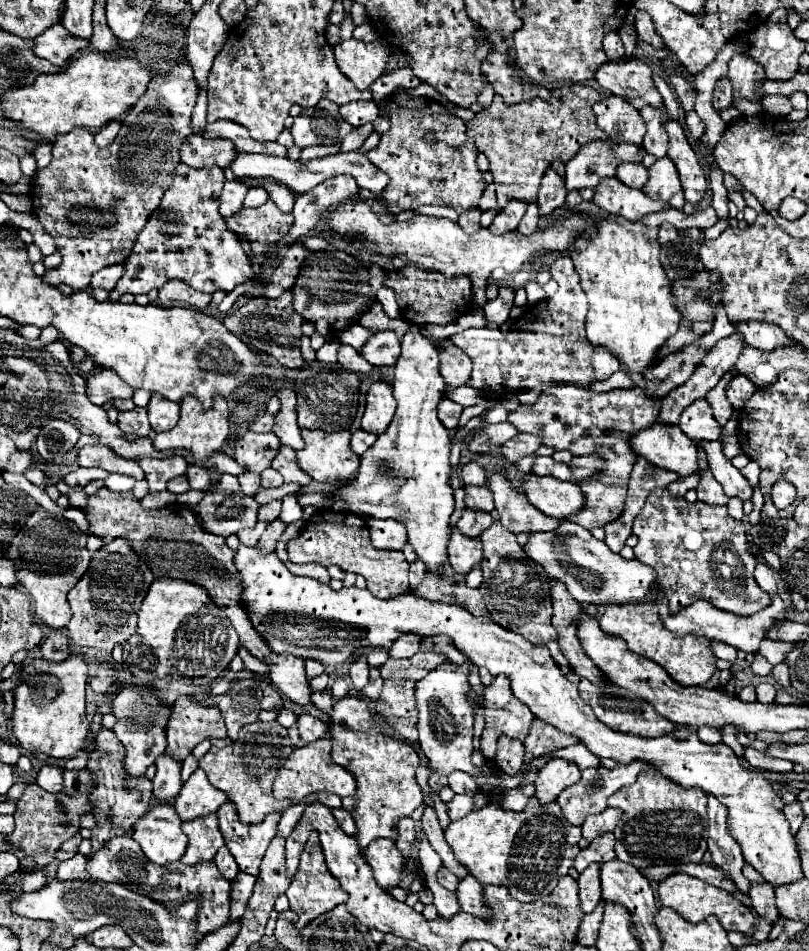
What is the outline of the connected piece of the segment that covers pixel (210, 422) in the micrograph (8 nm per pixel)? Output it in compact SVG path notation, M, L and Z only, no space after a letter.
M187 396L181 400L181 416L179 422L175 424L175 428L171 428L169 432L161 432L155 436L153 446L157 450L169 450L169 448L183 448L193 452L193 456L197 460L205 460L209 458L215 450L219 450L223 446L223 442L229 438L229 408L225 398L215 396L215 402L209 410L203 408L203 404L195 398L195 396Z

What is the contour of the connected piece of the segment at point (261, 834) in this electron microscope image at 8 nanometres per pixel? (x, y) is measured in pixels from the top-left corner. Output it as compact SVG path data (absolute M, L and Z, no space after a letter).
M223 804L217 812L219 816L219 828L221 828L221 834L225 838L225 846L231 850L233 858L237 860L239 868L247 874L253 874L257 876L259 874L259 866L261 866L261 860L263 860L263 854L271 842L271 838L275 836L275 826L279 824L279 814L283 812L277 812L277 814L267 814L267 818L263 818L263 822L255 824L255 826L245 826L239 822L237 818L237 810L235 810L235 804Z

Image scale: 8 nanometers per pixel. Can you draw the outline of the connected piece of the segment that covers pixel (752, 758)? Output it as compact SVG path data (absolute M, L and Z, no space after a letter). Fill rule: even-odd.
M745 746L743 748L743 756L751 764L751 768L755 768L755 770L769 770L769 772L781 772L781 774L793 770L793 764L791 762L771 758L769 754L759 752L759 750L751 748L751 746Z

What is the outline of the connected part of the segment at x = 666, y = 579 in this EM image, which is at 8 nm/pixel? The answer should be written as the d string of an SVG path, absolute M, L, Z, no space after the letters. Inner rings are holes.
M667 488L651 490L647 502L639 516L633 522L633 534L639 538L639 544L633 548L635 558L653 568L657 574L655 588L661 590L669 602L669 612L677 614L683 606L689 606L695 600L707 600L719 610L727 610L739 616L755 614L771 604L771 596L759 588L753 578L757 556L747 552L747 532L743 522L733 520L727 514L727 506L711 506L705 502L689 504L681 496L671 496Z

